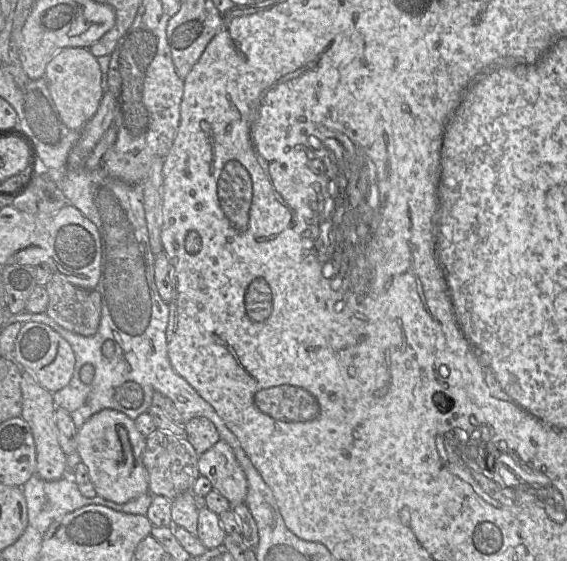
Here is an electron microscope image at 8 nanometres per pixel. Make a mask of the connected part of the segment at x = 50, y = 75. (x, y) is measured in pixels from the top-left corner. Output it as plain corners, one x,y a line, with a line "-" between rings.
62,48
47,63
43,78
63,123
72,130
84,127
97,112
103,96
103,72
97,57
88,48

